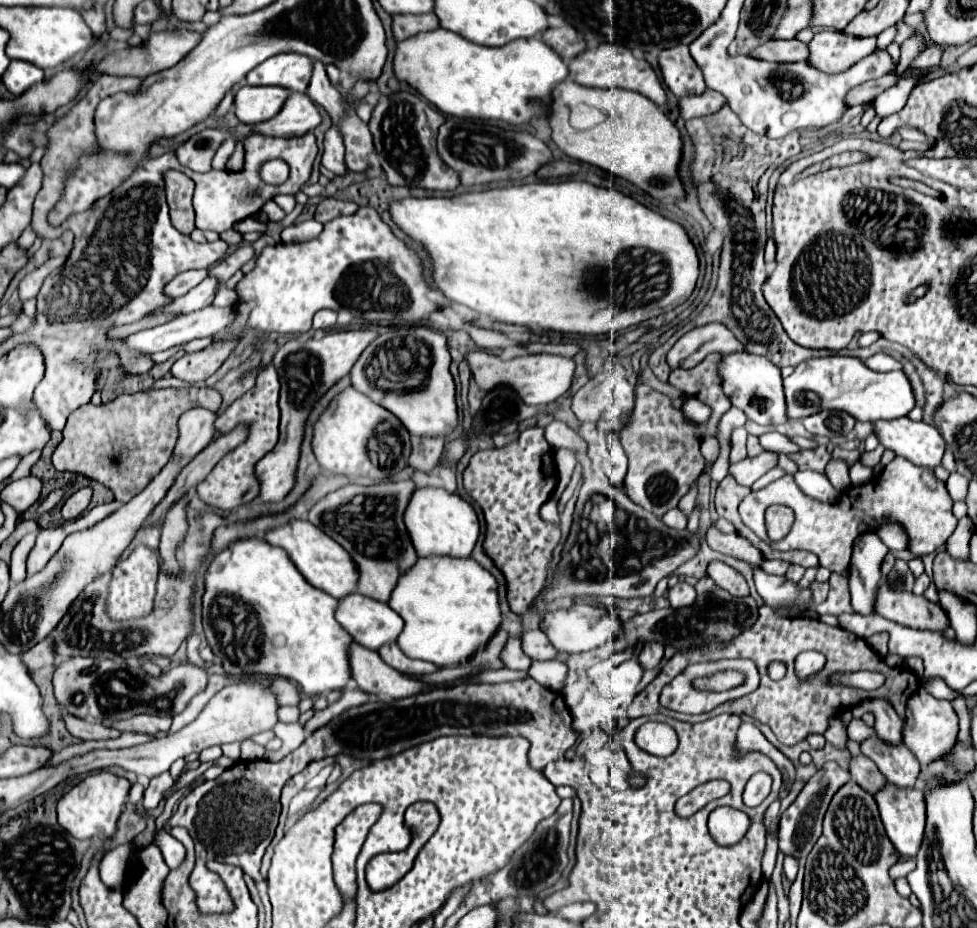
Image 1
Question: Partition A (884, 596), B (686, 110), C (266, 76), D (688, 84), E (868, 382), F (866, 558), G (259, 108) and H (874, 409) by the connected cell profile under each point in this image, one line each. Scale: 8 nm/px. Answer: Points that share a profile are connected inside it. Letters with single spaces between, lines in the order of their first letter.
A
B
C
D
E H
F
G

